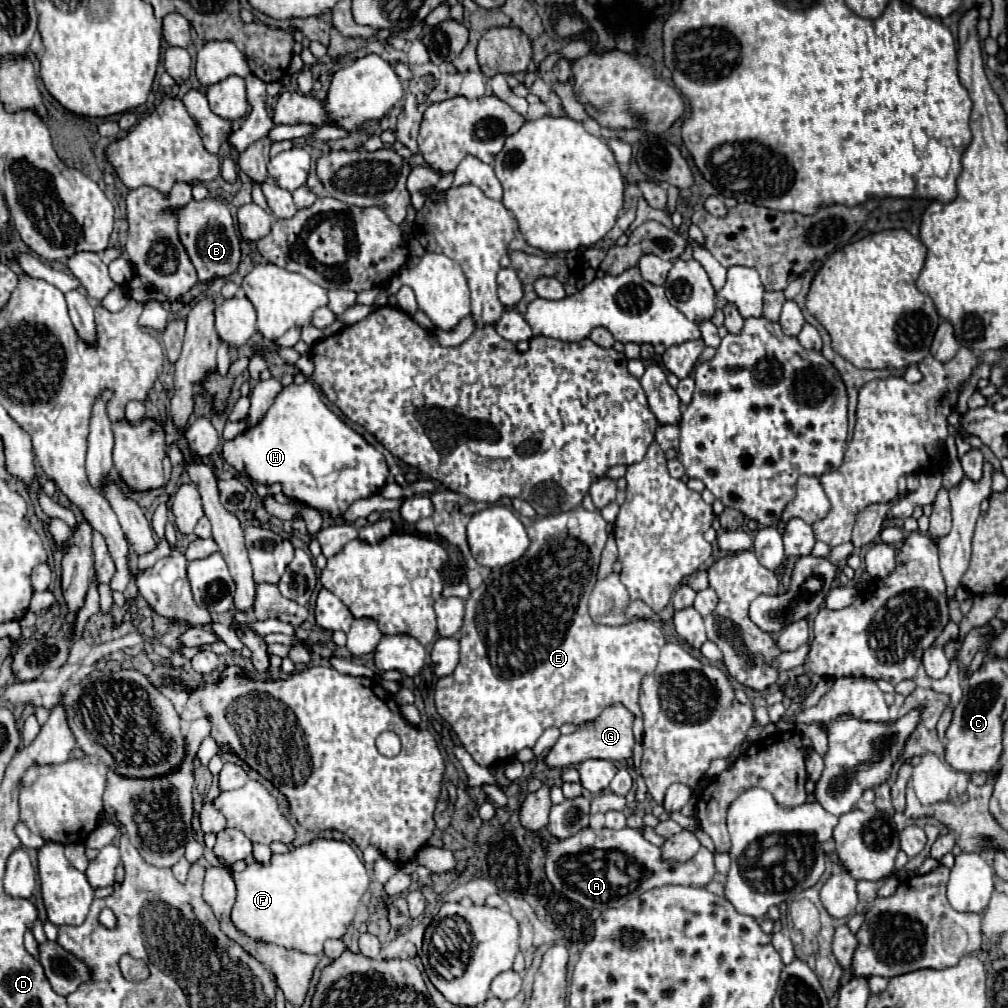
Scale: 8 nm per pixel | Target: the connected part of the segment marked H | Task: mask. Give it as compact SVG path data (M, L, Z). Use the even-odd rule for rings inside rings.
M306 381L302 385L288 385L284 387L278 397L274 399L272 407L264 415L264 419L256 425L246 429L242 435L238 435L234 441L224 443L222 457L238 471L252 477L256 483L262 483L266 487L280 483L284 495L300 501L302 505L308 505L316 511L328 511L330 517L340 517L354 501L366 499L370 495L376 495L386 479L388 479L388 467L384 461L384 455L368 445L362 435L352 431L344 421L340 421L320 399L320 391L312 381Z

